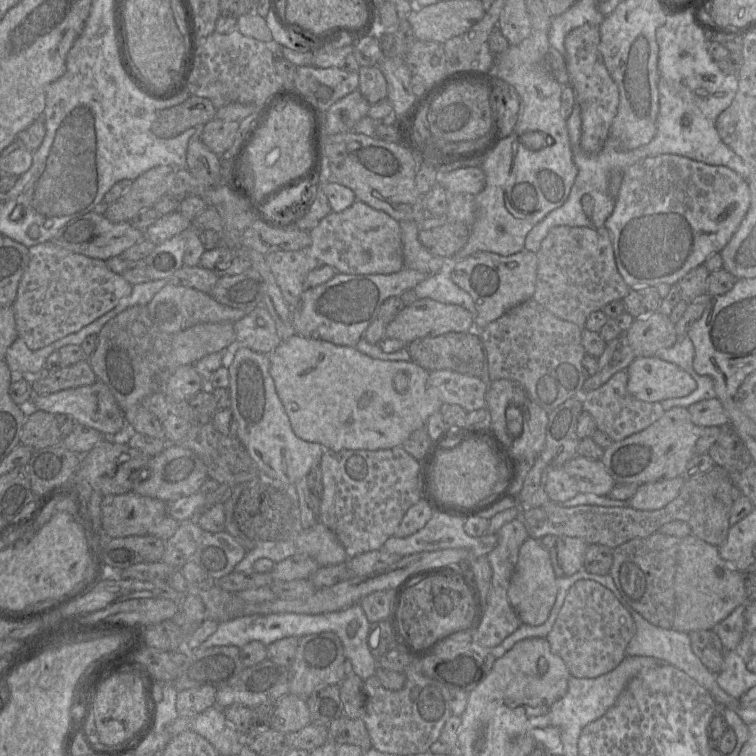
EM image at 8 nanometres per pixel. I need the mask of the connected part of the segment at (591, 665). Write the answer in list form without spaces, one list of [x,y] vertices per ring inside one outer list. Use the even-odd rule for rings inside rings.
[[[579,580],[565,597],[557,619],[546,636],[552,652],[562,658],[570,676],[595,678],[616,668],[636,633],[636,624],[613,593],[593,580]]]

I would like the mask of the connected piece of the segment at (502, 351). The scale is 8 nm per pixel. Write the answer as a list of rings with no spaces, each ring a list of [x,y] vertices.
[[[533,298],[515,306],[478,331],[487,351],[491,381],[508,379],[521,384],[529,397],[551,412],[572,397],[582,397],[584,375],[582,331],[578,325],[562,320]]]

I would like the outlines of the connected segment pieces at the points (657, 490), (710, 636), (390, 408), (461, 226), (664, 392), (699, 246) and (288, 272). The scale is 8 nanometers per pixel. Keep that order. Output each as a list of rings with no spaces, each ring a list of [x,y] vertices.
[[[682,476],[660,482],[639,485],[629,506],[637,510],[659,510],[674,500],[685,479]]]
[[[713,630],[689,632],[691,649],[703,665],[718,674],[723,665],[724,648]]]
[[[292,334],[283,337],[281,343],[269,354],[270,375],[274,381],[277,395],[284,406],[288,415],[291,428],[294,434],[307,442],[321,444],[324,449],[332,451],[341,450],[382,450],[401,446],[403,442],[416,430],[425,427],[428,418],[439,411],[444,402],[439,391],[428,383],[429,372],[420,367],[413,361],[390,361],[371,358],[355,347],[346,347],[335,345],[327,341],[305,338],[303,336]]]
[[[448,221],[430,230],[420,230],[421,244],[434,256],[453,257],[466,244],[470,227],[459,221]]]
[[[636,357],[626,371],[628,392],[645,402],[685,397],[696,388],[687,372],[657,357]]]
[[[661,154],[638,161],[624,171],[614,210],[605,222],[605,227],[611,235],[618,272],[630,288],[642,286],[657,287],[657,285],[662,283],[670,286],[677,284],[691,270],[700,265],[704,265],[705,261],[711,255],[721,252],[738,229],[749,209],[749,206],[750,191],[747,181],[738,173],[726,166],[709,165],[676,154]]]
[[[357,199],[349,208],[339,213],[330,212],[326,217],[324,217],[319,222],[319,224],[316,227],[314,227],[312,230],[309,231],[309,235],[311,238],[311,244],[304,249],[301,249],[298,251],[277,251],[277,252],[272,252],[265,255],[266,264],[268,265],[270,271],[272,272],[284,300],[290,306],[291,309],[296,308],[299,305],[301,296],[303,292],[305,291],[304,289],[305,278],[307,274],[313,269],[316,269],[322,266],[330,266],[334,270],[336,270],[337,273],[341,273],[341,274],[348,274],[348,275],[384,274],[385,275],[385,274],[392,274],[392,273],[399,272],[400,270],[402,270],[402,268],[404,268],[403,247],[402,247],[401,229],[400,229],[399,222],[391,218],[386,213],[375,210]]]

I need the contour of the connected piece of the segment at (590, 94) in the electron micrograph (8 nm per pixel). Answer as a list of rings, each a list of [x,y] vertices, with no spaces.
[[[584,24],[571,30],[564,40],[569,85],[581,110],[580,146],[587,153],[597,153],[606,144],[619,105],[619,90],[604,64],[599,43],[600,27],[594,24]]]

